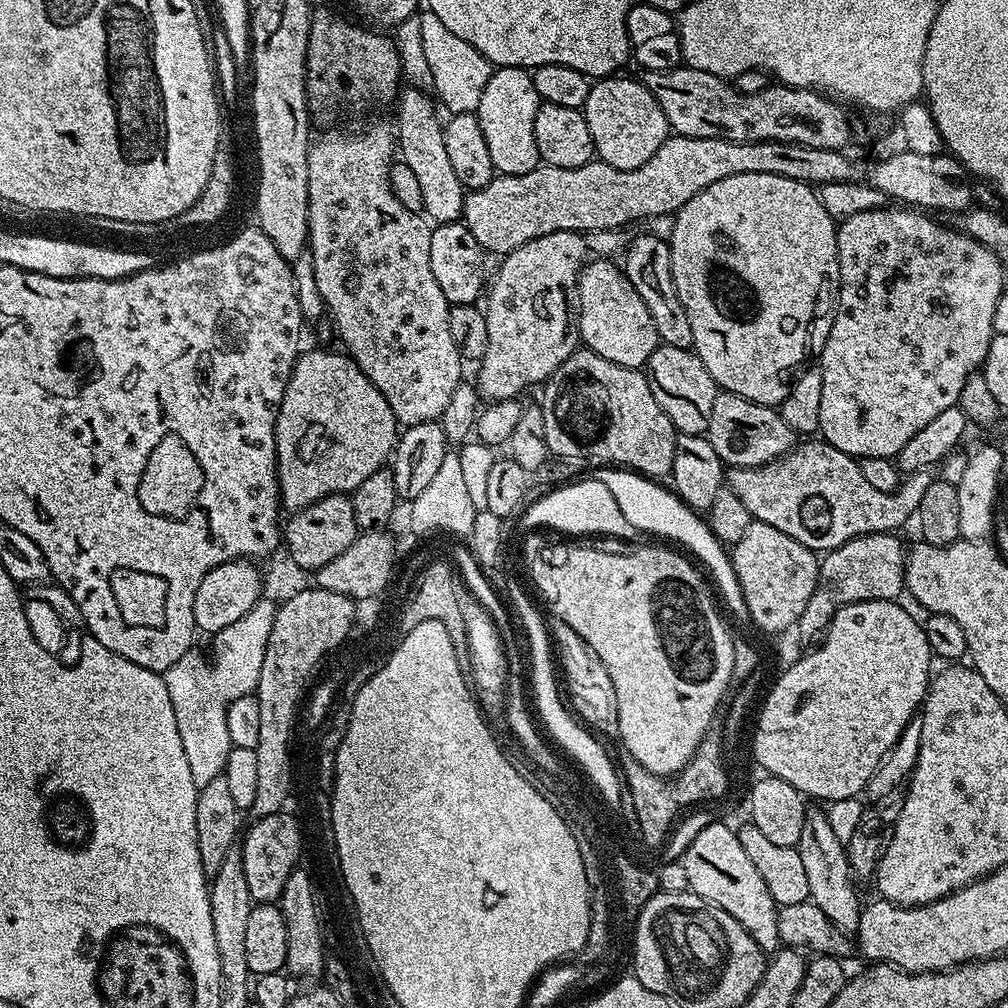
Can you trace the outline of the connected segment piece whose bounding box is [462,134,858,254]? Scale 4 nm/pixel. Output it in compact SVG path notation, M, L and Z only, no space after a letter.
M672 134L662 142L662 146L658 146L658 150L654 150L649 160L642 162L642 166L634 170L618 170L604 160L594 158L589 164L577 168L559 168L544 164L530 170L530 174L513 176L497 174L486 186L471 189L465 195L462 222L470 230L470 234L474 234L478 246L483 248L485 253L507 254L534 238L542 238L542 234L612 232L617 230L616 228L624 228L627 224L634 223L635 220L647 222L658 214L675 214L683 204L690 202L690 198L694 198L694 194L734 174L778 174L802 180L805 184L813 186L857 179L855 162L847 160L844 155L843 151L814 149L813 146L784 141L744 142L722 138L690 138Z

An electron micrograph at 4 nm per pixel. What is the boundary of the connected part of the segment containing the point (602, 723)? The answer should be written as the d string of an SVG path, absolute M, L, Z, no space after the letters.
M555 619L551 623L550 636L554 641L559 667L561 664L564 672L563 676L561 670L562 680L563 683L564 680L566 682L564 688L567 697L568 694L570 696L568 702L573 713L591 729L597 730L596 728L600 728L604 734L617 733L619 731L617 726L618 698L606 666L602 665L601 660L591 652L588 644L577 634L577 631L571 629L561 620Z

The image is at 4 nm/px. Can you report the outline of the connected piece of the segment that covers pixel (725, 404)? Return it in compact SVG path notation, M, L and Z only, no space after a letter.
M723 390L717 391L714 398L706 435L718 458L733 468L757 468L774 462L792 451L798 440L797 433L790 426L786 426L775 407L750 402L738 394Z

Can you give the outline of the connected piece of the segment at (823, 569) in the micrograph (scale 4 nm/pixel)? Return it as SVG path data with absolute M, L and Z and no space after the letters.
M890 532L866 534L838 546L819 561L820 577L816 579L816 592L810 594L810 602L806 602L806 610L802 610L798 621L802 639L815 641L827 632L828 623L842 606L859 600L896 598L899 592L905 591L906 548L900 545L900 538Z

